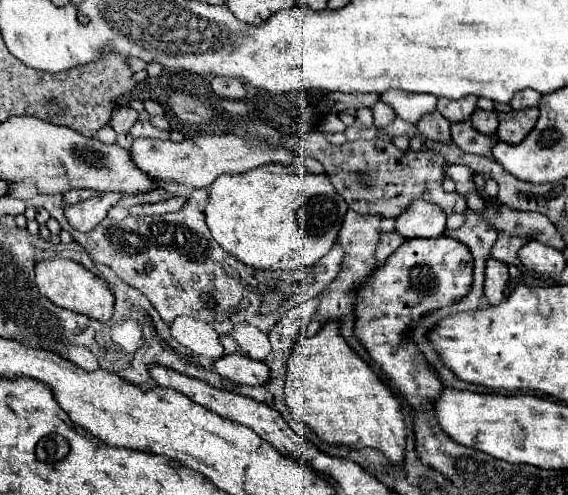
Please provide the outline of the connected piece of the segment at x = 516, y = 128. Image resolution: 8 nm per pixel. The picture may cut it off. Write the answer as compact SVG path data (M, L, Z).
M526 108L526 110L510 110L506 114L498 114L500 116L500 126L496 130L496 134L500 136L502 142L508 144L520 144L528 132L534 128L536 120L538 120L538 108Z

